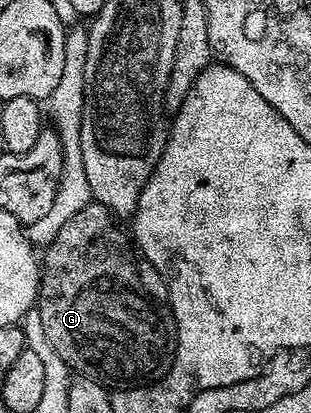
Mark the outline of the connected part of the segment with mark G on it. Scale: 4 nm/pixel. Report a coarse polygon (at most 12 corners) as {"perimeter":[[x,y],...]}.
{"perimeter":[[91,200],[40,258],[71,371],[145,386],[174,362],[131,239]]}

